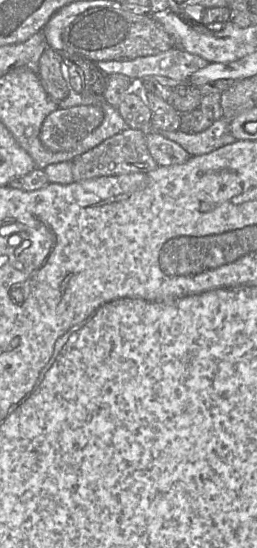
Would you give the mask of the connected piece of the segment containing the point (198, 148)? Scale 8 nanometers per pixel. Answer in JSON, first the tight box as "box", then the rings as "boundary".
{"box":[160,118,237,156],"boundary":[[[221,118],[215,121],[208,129],[199,133],[190,134],[177,130],[165,131],[160,134],[178,143],[191,156],[200,156],[237,141],[231,134],[229,122]]]}

